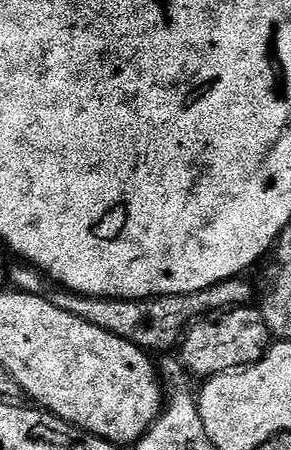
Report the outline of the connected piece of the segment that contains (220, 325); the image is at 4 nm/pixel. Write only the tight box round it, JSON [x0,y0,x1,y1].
[178,305,274,381]

